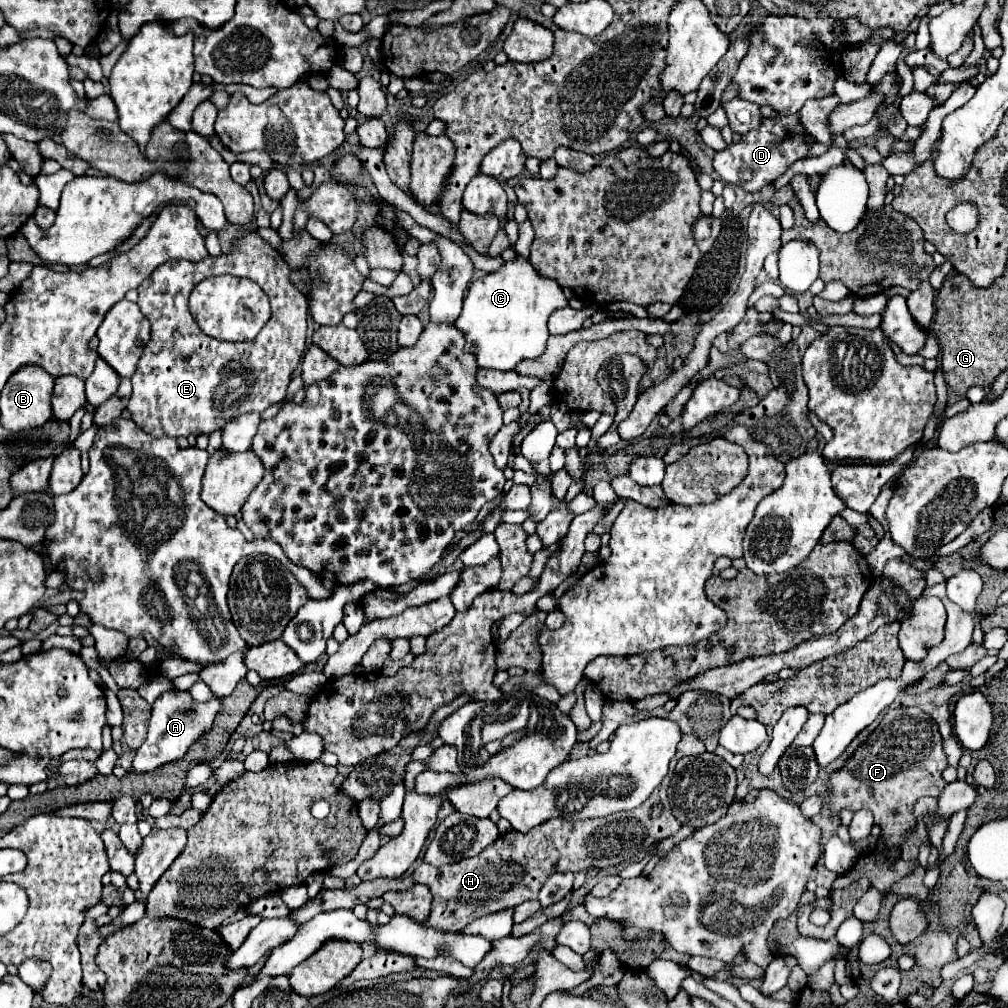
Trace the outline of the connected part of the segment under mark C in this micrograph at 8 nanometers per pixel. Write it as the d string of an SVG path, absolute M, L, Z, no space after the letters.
M516 257L516 261L508 261L496 273L488 273L476 281L472 281L468 295L464 297L464 307L460 317L456 319L458 331L466 337L468 351L476 357L478 369L498 369L498 371L512 371L524 359L538 359L546 351L548 341L548 317L568 305L562 289L544 277L538 277L538 271L528 263L524 257Z

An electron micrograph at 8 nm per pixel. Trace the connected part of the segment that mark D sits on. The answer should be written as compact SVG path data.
M776 113L774 117L762 117L758 129L744 133L738 143L732 143L724 151L718 151L714 155L714 169L722 177L722 181L730 185L740 185L746 193L756 193L764 185L770 185L780 175L784 175L794 161L806 159L808 153L810 149L808 141L804 139L800 115Z

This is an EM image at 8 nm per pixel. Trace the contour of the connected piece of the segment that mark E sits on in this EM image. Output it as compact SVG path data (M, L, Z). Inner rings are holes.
M246 231L242 237L238 237L236 245L232 247L232 253L228 255L206 257L204 261L198 263L182 261L182 259L166 261L166 265L154 269L154 273L138 287L140 293L138 307L152 325L152 337L132 377L134 391L128 403L132 421L154 437L162 437L162 435L188 437L190 433L210 435L242 413L262 413L270 405L280 403L282 397L286 395L286 385L290 383L290 377L302 359L302 351L306 349L304 341L308 327L308 301L306 297L302 297L302 293L298 293L298 289L294 289L294 285L290 285L288 273L290 267L286 265L282 255L254 231ZM224 273L234 277L246 277L258 283L272 303L270 321L252 341L228 343L228 341L212 339L198 327L198 323L188 311L188 295L192 293L192 289L206 277L224 275Z

